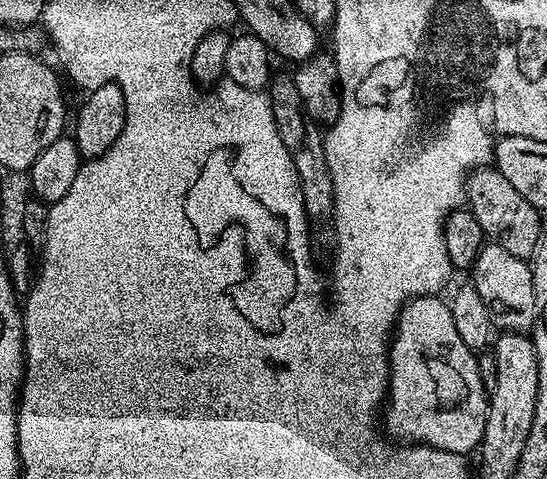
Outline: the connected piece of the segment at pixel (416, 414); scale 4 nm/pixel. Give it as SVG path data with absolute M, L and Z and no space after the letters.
M435 296L415 297L401 308L390 341L388 392L382 425L389 438L405 437L403 440L408 443L468 455L484 439L489 394L485 393L482 379L479 378L477 354L462 343L449 306L444 303L436 305L436 300Z

